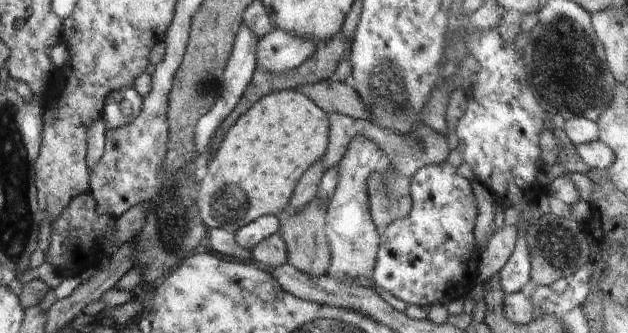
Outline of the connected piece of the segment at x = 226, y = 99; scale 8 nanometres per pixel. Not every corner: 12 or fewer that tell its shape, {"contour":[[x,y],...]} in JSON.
{"contour":[[242,22],[219,100],[194,128],[194,149],[235,110],[256,71],[259,38]]}

